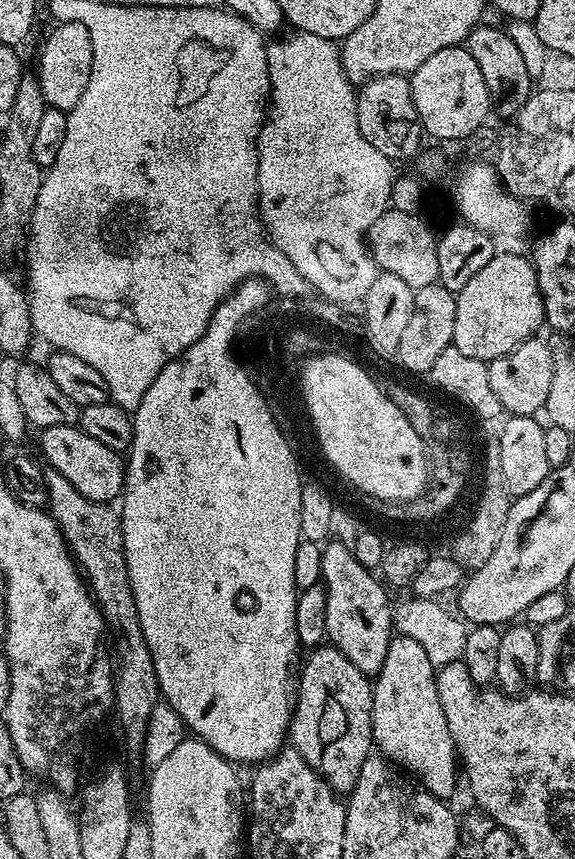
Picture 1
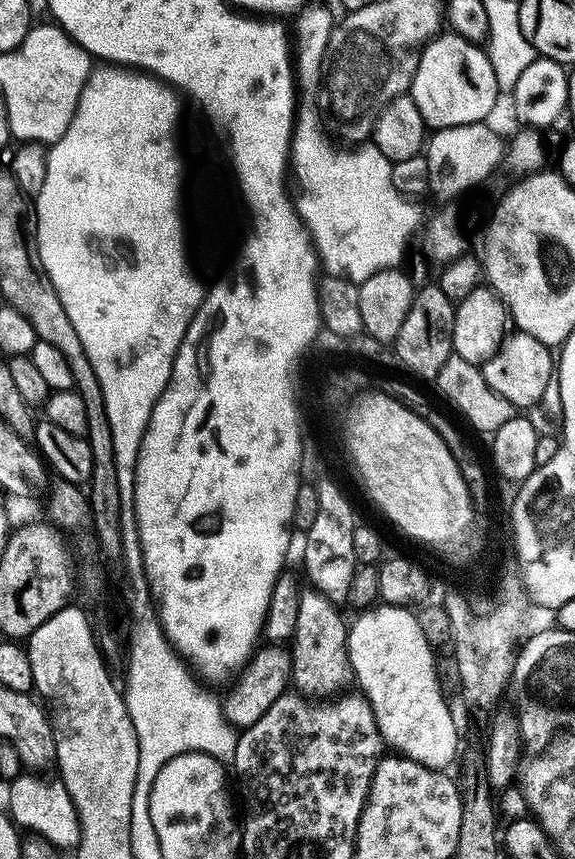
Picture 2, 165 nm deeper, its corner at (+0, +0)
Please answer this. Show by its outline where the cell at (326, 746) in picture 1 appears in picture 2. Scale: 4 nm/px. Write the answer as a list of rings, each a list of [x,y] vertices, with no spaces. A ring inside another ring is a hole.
[[[319,590],[311,591],[312,592],[303,591],[300,594],[297,626],[294,641],[290,646],[292,654],[291,683],[295,685],[303,695],[309,698],[332,698],[337,694],[343,693],[345,691],[343,688],[350,682],[352,684],[354,680],[353,665],[348,648],[349,625],[346,622],[344,624],[343,618],[340,617],[339,610],[336,609],[337,605],[329,600],[323,592]]]

